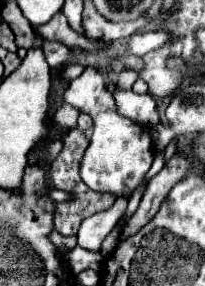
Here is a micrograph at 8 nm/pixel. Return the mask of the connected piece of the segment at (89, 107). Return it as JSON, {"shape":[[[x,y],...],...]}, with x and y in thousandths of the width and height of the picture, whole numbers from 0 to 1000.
{"shape":[[[424,234],[395,269],[356,276],[307,325],[307,353],[376,374],[405,395],[434,395],[463,423],[463,458],[444,465],[434,514],[385,577],[395,626],[415,647],[483,675],[551,675],[551,682],[639,682],[659,654],[678,654],[707,626],[746,570],[746,521],[737,521],[737,472],[727,444],[678,437],[620,409],[590,409],[561,381],[551,332],[522,325],[502,269],[463,234]]]}

